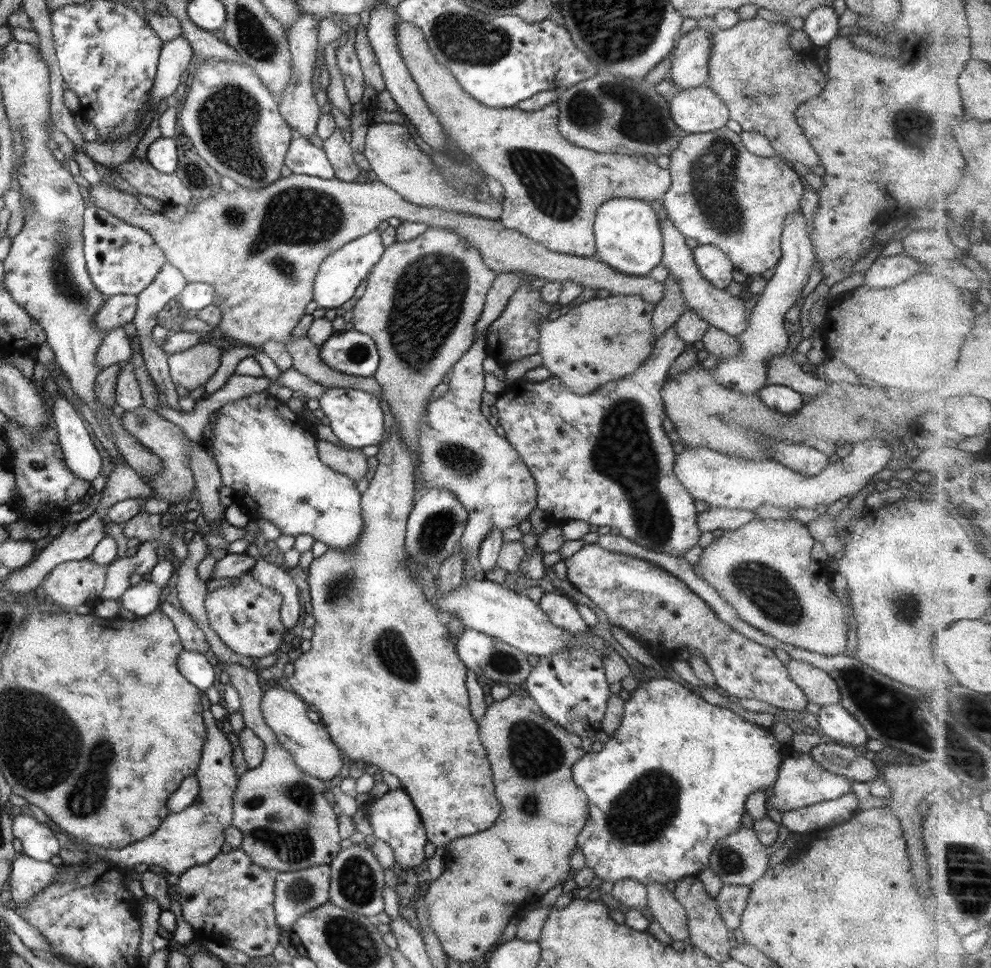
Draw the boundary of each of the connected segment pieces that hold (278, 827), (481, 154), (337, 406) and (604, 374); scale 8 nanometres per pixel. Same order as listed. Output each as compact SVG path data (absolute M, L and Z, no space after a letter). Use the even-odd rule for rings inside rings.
M221 662L223 672L229 676L228 683L237 691L240 698L240 712L241 718L244 722L244 727L252 730L253 734L262 740L264 744L264 756L259 766L245 771L237 781L237 787L232 794L232 814L231 826L235 826L241 833L242 840L239 848L249 857L249 860L257 866L263 867L270 872L291 872L294 870L301 870L305 867L317 866L321 864L328 865L337 853L340 851L337 828L337 809L331 807L327 802L327 798L323 796L325 790L329 789L327 782L317 780L313 776L307 776L297 769L297 766L290 758L289 752L281 748L278 744L275 734L265 724L261 714L261 700L262 694L259 688L257 672L251 671L245 664L225 663ZM255 808L269 808L265 812L287 812L286 814L255 814Z
M397 17L394 36L396 48L403 58L402 64L449 139L470 162L475 162L479 170L487 176L492 176L503 187L504 196L499 217L503 227L524 234L525 237L542 244L554 253L596 258L593 221L601 203L611 198L633 198L650 202L661 199L662 194L669 188L671 182L669 171L659 167L655 162L647 161L643 156L598 154L569 144L557 130L559 114L557 102L551 102L541 110L533 112L525 112L515 107L487 108L465 93L449 70L435 61L423 34L413 24L401 21Z
M327 386L317 400L317 414L327 417L328 426L337 440L347 444L351 449L380 444L383 436L383 412L379 407L378 397L362 390Z
M608 294L603 298L593 298L586 302L580 303L577 306L571 307L571 309L563 310L562 313L550 321L543 321L539 324L539 336L538 336L538 351L537 354L541 356L541 366L546 368L550 373L551 377L557 378L560 380L563 385L565 385L569 391L577 394L589 394L589 392L596 390L599 386L605 384L609 381L615 381L615 379L620 379L626 377L627 375L636 371L641 365L641 362L645 361L645 358L649 357L651 353L651 346L655 344L651 335L653 335L653 326L651 326L651 317L654 311L653 304L651 302L645 302L640 295L611 295Z

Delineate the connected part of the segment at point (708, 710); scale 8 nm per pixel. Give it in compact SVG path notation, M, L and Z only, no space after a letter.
M657 676L654 679L639 682L633 692L629 693L629 699L623 702L623 712L617 730L614 730L613 734L609 735L607 742L602 745L596 753L591 750L584 753L584 756L577 760L571 768L572 781L585 794L587 800L588 817L577 835L576 848L583 854L584 866L593 871L595 883L608 880L614 883L616 880L629 878L635 879L643 885L647 885L649 880L661 885L666 882L676 882L680 878L696 875L699 871L708 868L709 854L711 854L713 844L742 827L741 816L746 813L744 802L747 796L755 790L764 792L765 788L769 788L775 782L775 776L782 762L781 758L789 752L789 748L779 743L771 735L769 729L743 720L728 708L707 703L698 694L671 679Z

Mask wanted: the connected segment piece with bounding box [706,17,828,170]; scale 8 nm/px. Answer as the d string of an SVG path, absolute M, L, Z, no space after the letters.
M751 18L738 20L733 27L718 29L712 33L709 48L708 81L706 85L725 103L728 118L738 122L744 132L757 132L767 138L775 155L789 163L799 162L803 166L817 170L819 157L813 148L810 148L807 138L803 135L801 127L795 122L795 109L805 104L810 98L817 96L827 84L828 79L820 68L803 61L803 56L789 47L791 29L783 22Z

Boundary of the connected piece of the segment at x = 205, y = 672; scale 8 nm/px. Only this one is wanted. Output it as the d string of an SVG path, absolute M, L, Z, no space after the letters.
M182 648L177 655L176 667L179 674L201 692L211 685L216 686L218 674L215 674L213 667L201 653Z

